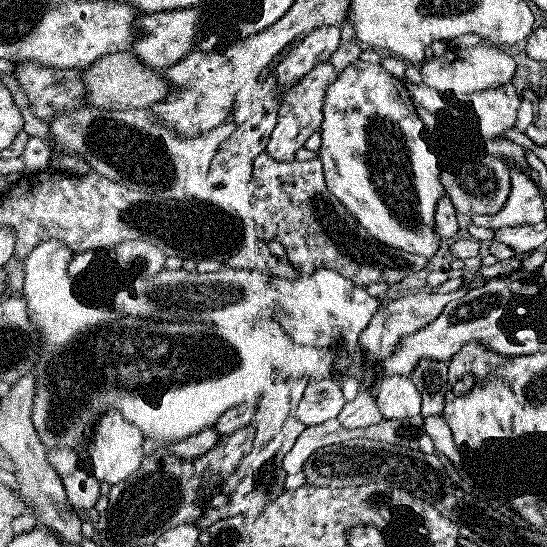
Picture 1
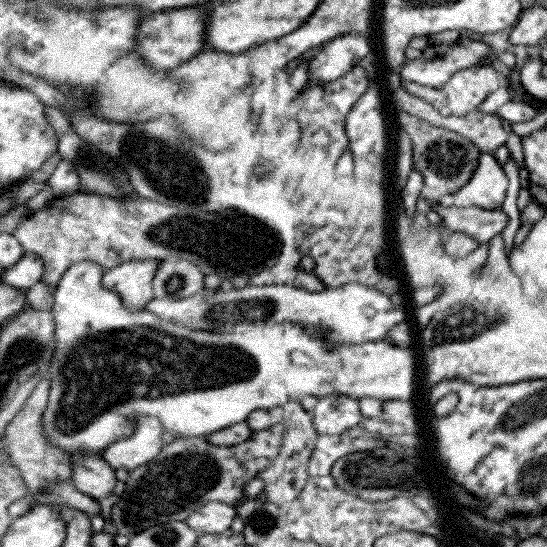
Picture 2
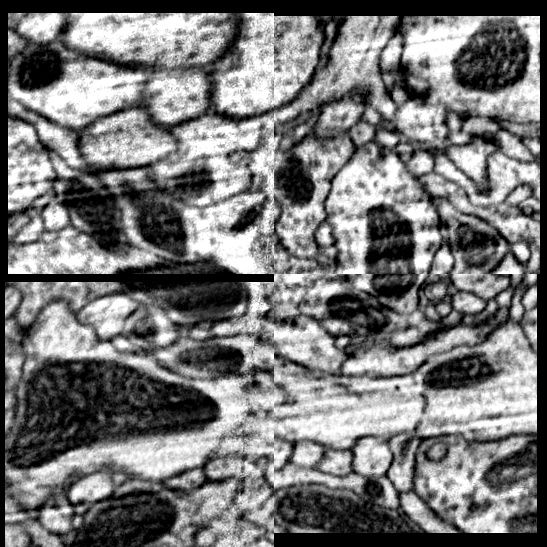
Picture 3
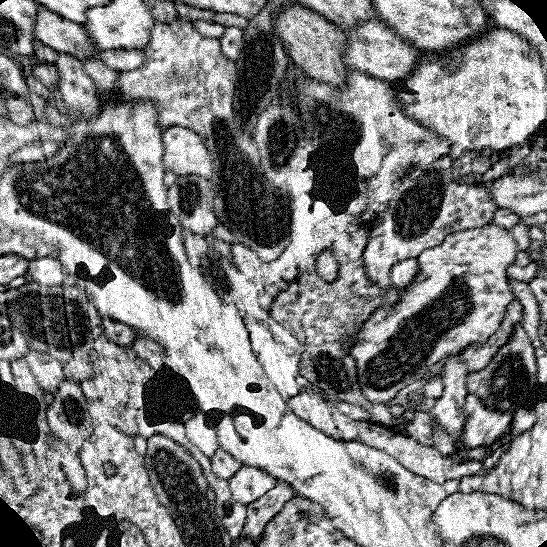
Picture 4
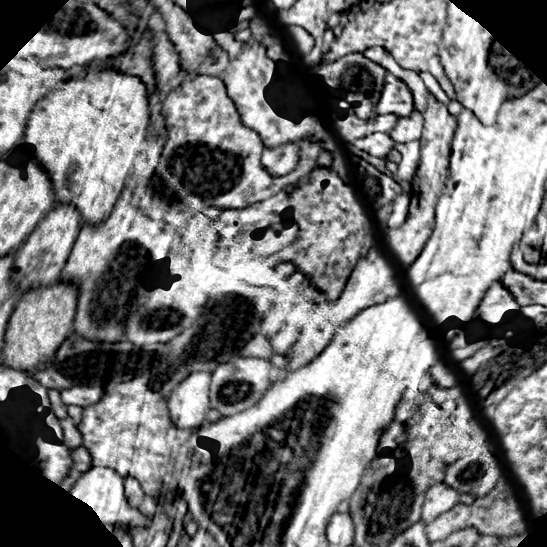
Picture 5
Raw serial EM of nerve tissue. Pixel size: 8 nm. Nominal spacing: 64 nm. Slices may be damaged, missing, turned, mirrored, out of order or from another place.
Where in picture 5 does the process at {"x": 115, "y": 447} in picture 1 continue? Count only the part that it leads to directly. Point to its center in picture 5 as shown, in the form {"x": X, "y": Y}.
{"x": 341, "y": 530}

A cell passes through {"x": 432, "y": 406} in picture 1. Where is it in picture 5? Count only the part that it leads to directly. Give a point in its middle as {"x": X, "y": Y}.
{"x": 530, "y": 290}

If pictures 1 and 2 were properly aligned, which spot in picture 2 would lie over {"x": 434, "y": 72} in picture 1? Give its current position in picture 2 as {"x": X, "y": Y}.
{"x": 411, "y": 72}

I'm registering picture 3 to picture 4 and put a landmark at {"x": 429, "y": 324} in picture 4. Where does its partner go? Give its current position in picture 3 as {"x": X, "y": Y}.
{"x": 389, "y": 259}

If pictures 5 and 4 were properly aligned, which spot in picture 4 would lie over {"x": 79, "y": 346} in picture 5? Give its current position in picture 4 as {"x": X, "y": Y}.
{"x": 278, "y": 68}

